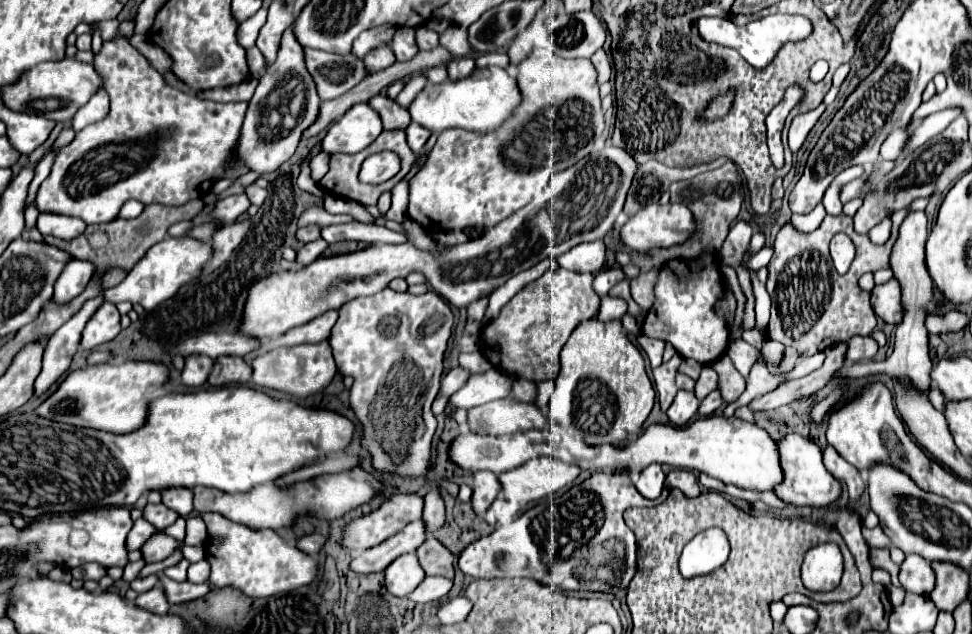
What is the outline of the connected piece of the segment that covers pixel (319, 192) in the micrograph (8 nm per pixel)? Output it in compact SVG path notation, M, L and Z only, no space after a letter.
M305 157L301 161L301 173L299 173L299 179L297 179L299 187L311 195L317 195L317 197L323 197L323 189L311 179L311 167L309 167L309 159Z

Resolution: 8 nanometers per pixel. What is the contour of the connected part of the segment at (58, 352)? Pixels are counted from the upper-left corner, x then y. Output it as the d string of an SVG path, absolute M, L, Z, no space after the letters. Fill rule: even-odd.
M103 297L89 299L79 313L75 313L65 325L61 325L55 335L45 345L43 353L43 369L35 379L35 397L41 397L59 381L61 375L67 373L73 353L77 351L77 345L81 341L81 331L89 317L97 311L97 307L103 303Z

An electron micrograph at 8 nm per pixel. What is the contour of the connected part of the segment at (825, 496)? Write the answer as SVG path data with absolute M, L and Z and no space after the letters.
M795 433L785 435L777 443L779 443L779 453L783 457L783 473L785 473L785 481L779 485L779 491L775 491L777 497L799 507L821 507L823 509L823 507L831 507L833 503L837 503L837 499L841 497L841 481L835 479L825 469L821 447L815 441L795 435Z

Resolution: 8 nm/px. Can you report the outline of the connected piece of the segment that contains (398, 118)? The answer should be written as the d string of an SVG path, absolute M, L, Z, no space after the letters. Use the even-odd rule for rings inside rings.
M383 93L371 97L369 105L379 113L385 129L397 129L397 127L403 127L405 129L409 125L409 121L411 121L409 111L403 109L403 107L399 107L393 99L389 99Z

